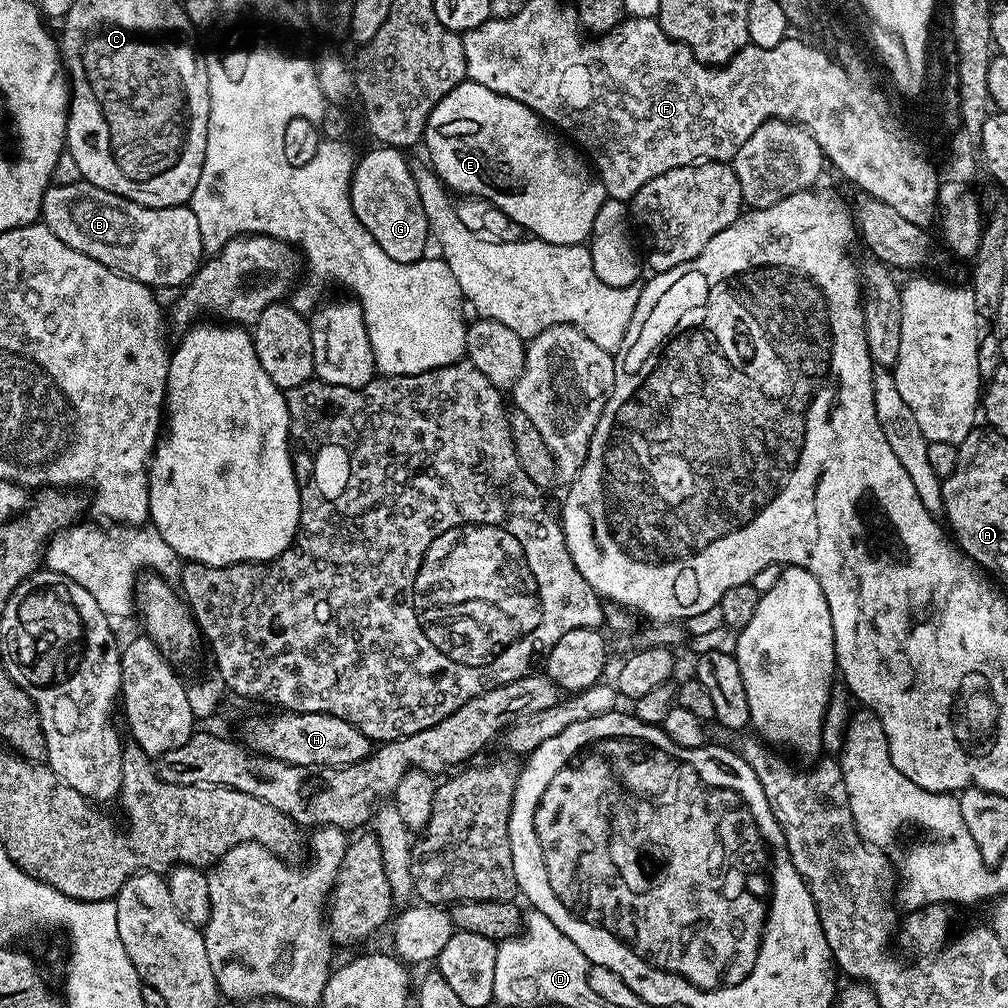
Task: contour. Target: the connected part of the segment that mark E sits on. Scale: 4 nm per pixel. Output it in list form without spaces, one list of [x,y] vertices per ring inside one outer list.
[[[466,78],[430,110],[422,144],[428,147],[432,171],[453,193],[489,200],[535,239],[551,244],[584,244],[591,237],[594,218],[598,218],[598,210],[602,210],[606,199],[604,183],[567,139],[557,135],[522,102],[494,94],[494,90],[486,90],[486,86]]]

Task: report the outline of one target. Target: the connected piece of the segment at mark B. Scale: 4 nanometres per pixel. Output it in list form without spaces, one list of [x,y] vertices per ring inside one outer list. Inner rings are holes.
[[[81,179],[69,184],[52,184],[44,195],[42,223],[66,246],[74,246],[82,254],[102,262],[107,268],[134,278],[138,282],[151,286],[153,289],[176,288],[188,283],[194,273],[200,269],[206,253],[202,246],[202,230],[198,230],[198,218],[194,218],[191,207],[151,208],[142,206],[133,200],[122,198],[110,190],[102,190],[102,186],[94,186],[89,180]]]

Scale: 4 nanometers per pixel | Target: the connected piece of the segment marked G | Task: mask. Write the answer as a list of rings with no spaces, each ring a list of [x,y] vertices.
[[[387,146],[373,147],[373,152],[368,152],[360,161],[355,161],[355,168],[352,174],[351,197],[354,214],[358,216],[359,222],[370,230],[374,242],[394,258],[394,262],[412,264],[415,260],[421,259],[424,252],[430,248],[430,233],[428,230],[428,216],[422,210],[422,198],[418,194],[416,179],[412,177],[412,164],[407,160],[405,153],[399,148]]]

